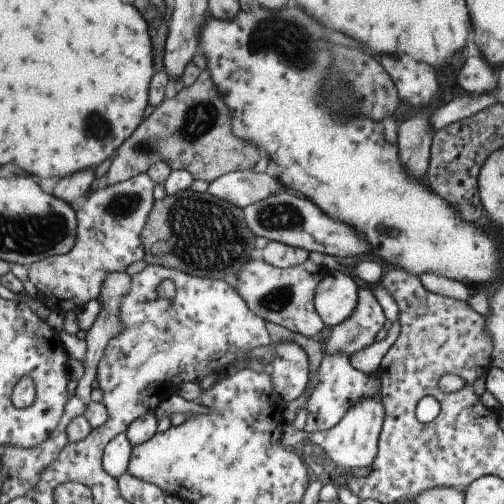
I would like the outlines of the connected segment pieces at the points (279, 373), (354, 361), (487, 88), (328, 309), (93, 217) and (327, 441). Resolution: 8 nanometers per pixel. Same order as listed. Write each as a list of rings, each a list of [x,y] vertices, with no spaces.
[[[280,341],[276,344],[276,357],[271,361],[276,392],[285,402],[300,398],[308,390],[312,368],[306,350],[295,341]]]
[[[398,321],[390,323],[387,329],[387,335],[384,340],[372,343],[362,350],[358,350],[356,354],[352,354],[349,357],[350,364],[354,366],[356,370],[363,372],[364,374],[372,374],[379,370],[382,359],[388,349],[394,344],[394,341],[399,335],[399,324]]]
[[[468,58],[458,72],[458,84],[471,96],[494,92],[498,86],[498,76],[494,66],[482,58]]]
[[[325,271],[315,293],[315,309],[324,324],[344,323],[359,306],[359,287],[350,275],[339,271]]]
[[[142,173],[130,180],[118,184],[108,184],[101,190],[96,190],[88,197],[84,206],[78,211],[80,222],[80,240],[76,248],[66,256],[46,258],[29,268],[29,280],[38,288],[41,298],[48,307],[60,314],[66,312],[80,313],[86,304],[100,298],[104,282],[110,272],[126,272],[134,262],[146,260],[147,252],[144,246],[143,232],[157,202],[154,198],[154,186],[157,183],[149,173]]]
[[[378,392],[374,398],[362,398],[358,404],[354,404],[343,419],[326,432],[306,432],[296,430],[292,424],[283,426],[282,444],[284,447],[297,448],[301,443],[309,441],[318,446],[336,462],[336,466],[343,473],[358,470],[358,468],[368,468],[375,462],[379,436],[384,422],[384,402],[382,402],[382,392]]]

